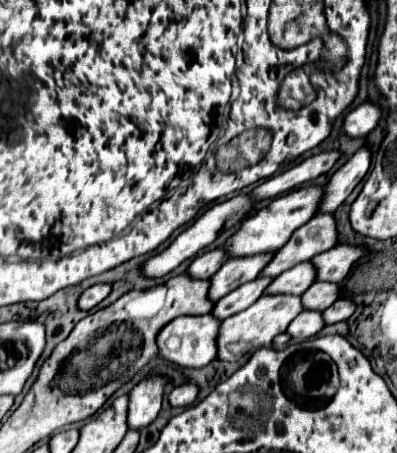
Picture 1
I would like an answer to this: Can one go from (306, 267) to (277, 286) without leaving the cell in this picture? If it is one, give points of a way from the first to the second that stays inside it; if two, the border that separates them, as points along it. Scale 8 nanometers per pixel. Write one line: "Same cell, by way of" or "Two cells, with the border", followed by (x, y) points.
Same cell, by way of (291, 276)

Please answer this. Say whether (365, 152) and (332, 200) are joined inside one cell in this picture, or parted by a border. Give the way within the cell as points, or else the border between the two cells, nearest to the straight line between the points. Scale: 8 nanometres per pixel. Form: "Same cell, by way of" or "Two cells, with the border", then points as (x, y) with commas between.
Same cell, by way of (349, 176)

